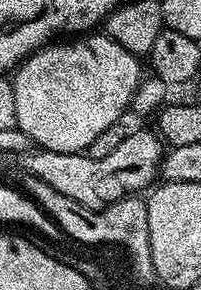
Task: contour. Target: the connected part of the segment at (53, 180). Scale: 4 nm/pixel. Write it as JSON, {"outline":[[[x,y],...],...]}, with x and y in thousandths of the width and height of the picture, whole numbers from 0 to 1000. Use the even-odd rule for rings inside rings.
{"outline":[[[692,441],[677,455],[637,452],[602,503],[522,531],[522,545],[443,545],[408,524],[194,510],[109,528],[90,552],[134,607],[264,641],[284,669],[323,669],[323,683],[363,683],[363,697],[403,697],[403,710],[488,724],[706,666],[706,648],[746,652],[796,617],[816,534],[821,500],[791,479],[786,452]]]}

